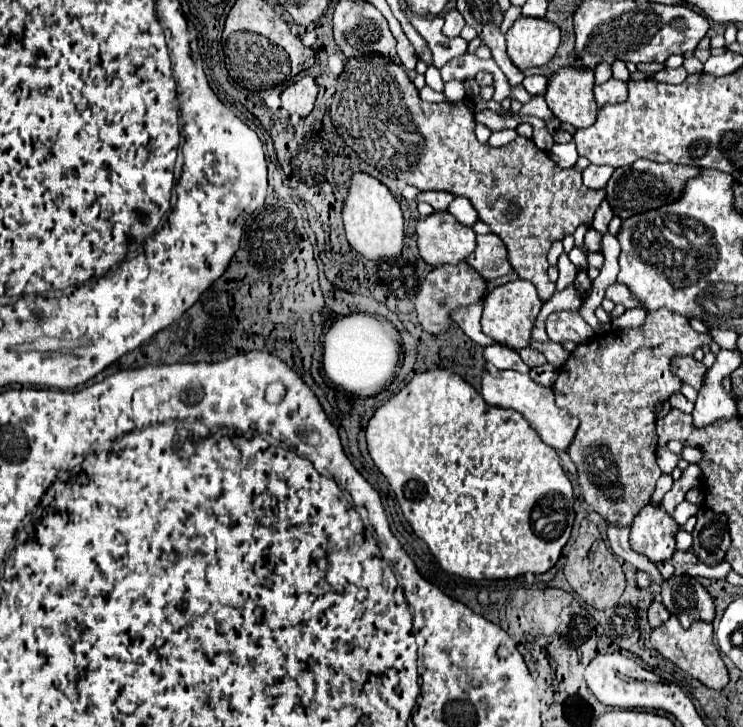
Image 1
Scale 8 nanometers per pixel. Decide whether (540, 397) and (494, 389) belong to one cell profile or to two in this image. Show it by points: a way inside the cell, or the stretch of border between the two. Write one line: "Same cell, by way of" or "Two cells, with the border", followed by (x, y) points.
Same cell, by way of (493, 393)

